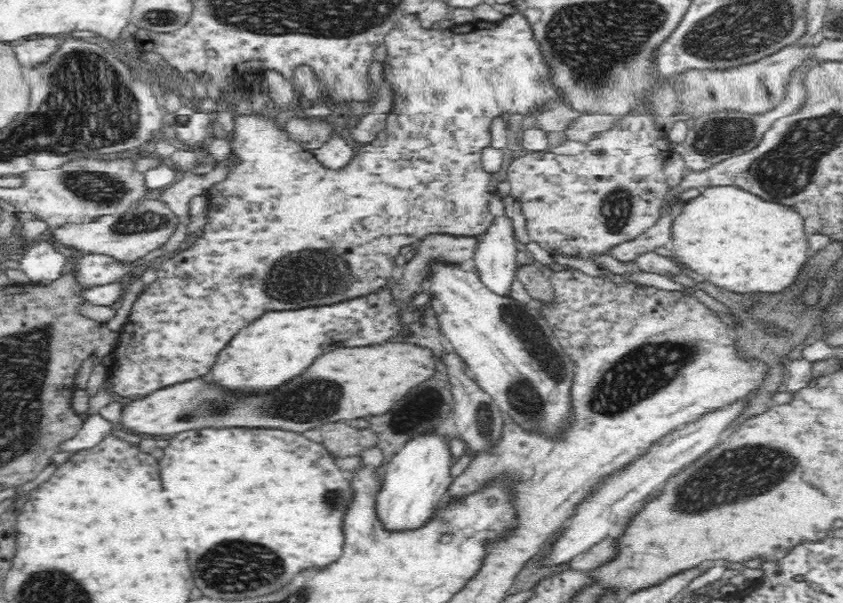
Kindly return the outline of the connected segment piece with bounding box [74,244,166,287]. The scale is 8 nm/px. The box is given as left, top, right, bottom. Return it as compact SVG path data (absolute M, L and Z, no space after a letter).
M164 247L156 248L134 263L126 263L123 260L116 260L113 256L105 254L86 254L78 259L75 272L78 274L78 281L86 287L104 286L119 281L122 276L134 270L136 266L142 265L155 257L164 254Z

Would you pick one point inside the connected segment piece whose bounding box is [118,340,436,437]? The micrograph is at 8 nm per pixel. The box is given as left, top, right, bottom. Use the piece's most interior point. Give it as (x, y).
(348, 383)

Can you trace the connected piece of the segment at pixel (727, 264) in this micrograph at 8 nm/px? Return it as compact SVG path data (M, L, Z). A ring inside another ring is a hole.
M735 186L702 188L702 192L690 199L674 218L670 240L672 254L698 274L702 274L714 286L734 290L733 293L754 292L780 294L794 284L802 266L811 255L808 237L804 232L804 217L792 207L764 200Z

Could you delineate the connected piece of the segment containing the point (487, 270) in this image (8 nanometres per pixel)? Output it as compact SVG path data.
M495 216L492 224L486 228L486 232L477 241L473 259L476 262L476 272L491 292L502 297L508 297L512 282L516 280L516 253L519 250L519 243L515 237L513 220L508 216Z

